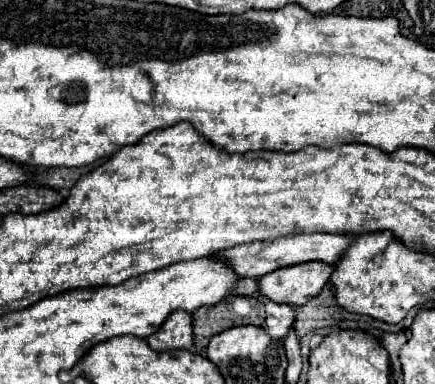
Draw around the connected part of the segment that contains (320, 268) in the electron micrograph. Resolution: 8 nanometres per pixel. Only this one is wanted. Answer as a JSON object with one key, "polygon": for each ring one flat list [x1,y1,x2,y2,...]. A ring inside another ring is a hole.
{"polygon":[[305,262,279,268,257,280,259,294,269,298,271,302,299,306,317,296,317,292,321,292,321,288,329,282,331,272,333,264,329,266,323,262]]}

